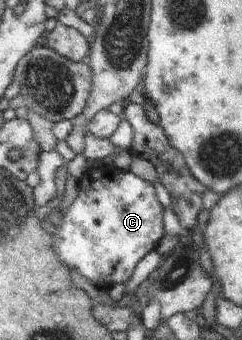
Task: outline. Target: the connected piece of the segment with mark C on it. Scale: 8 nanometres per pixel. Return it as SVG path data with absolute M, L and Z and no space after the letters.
M106 162L87 173L77 197L62 211L60 224L45 228L66 269L75 269L91 285L108 291L115 283L126 285L139 261L156 250L164 235L163 221L153 185Z

